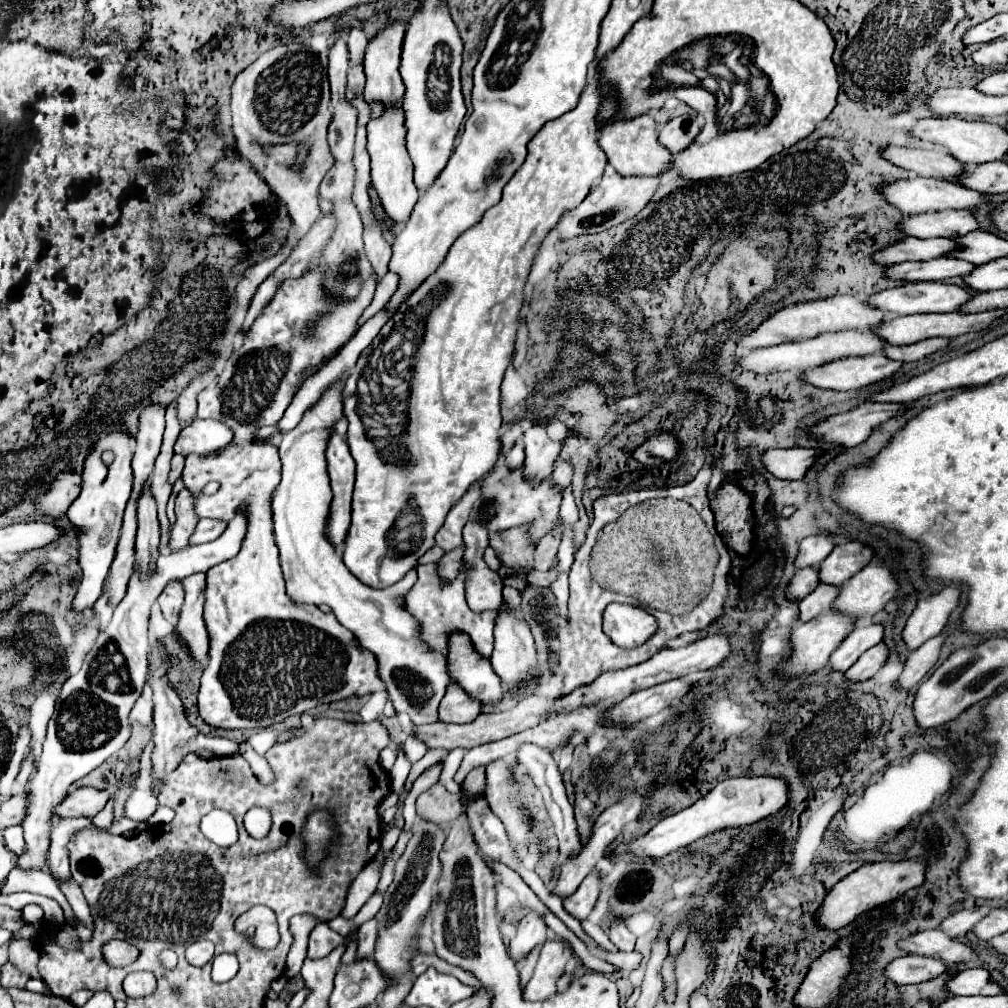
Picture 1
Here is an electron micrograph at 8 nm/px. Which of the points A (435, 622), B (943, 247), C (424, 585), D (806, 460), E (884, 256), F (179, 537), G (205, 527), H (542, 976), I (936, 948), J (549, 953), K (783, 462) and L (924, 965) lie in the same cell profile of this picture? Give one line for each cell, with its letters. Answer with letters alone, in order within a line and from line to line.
A C
B E
D K
F
G
H J
I
L

